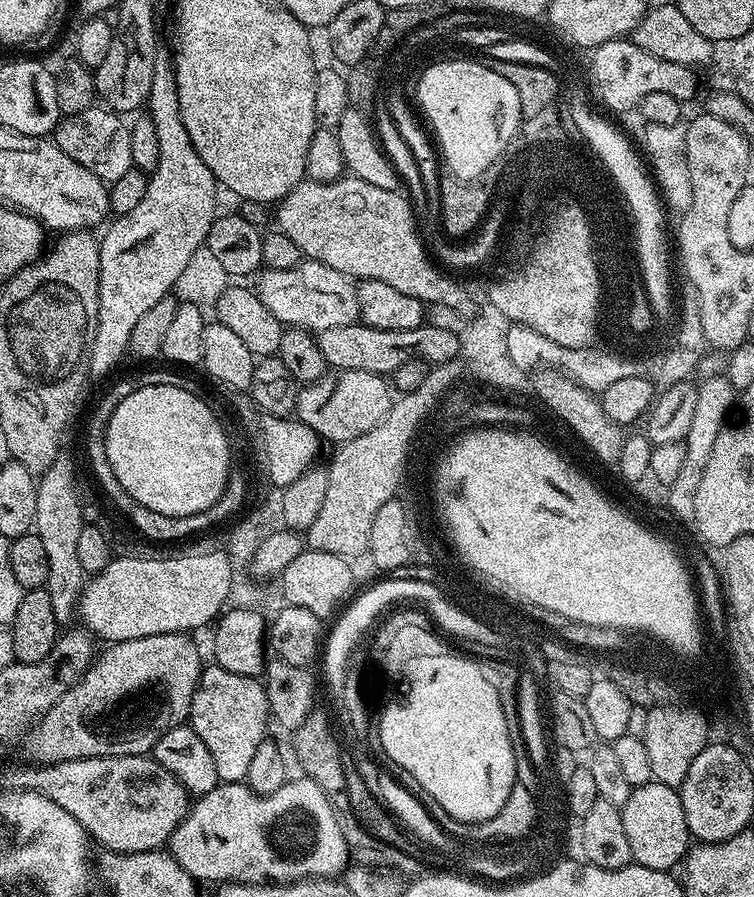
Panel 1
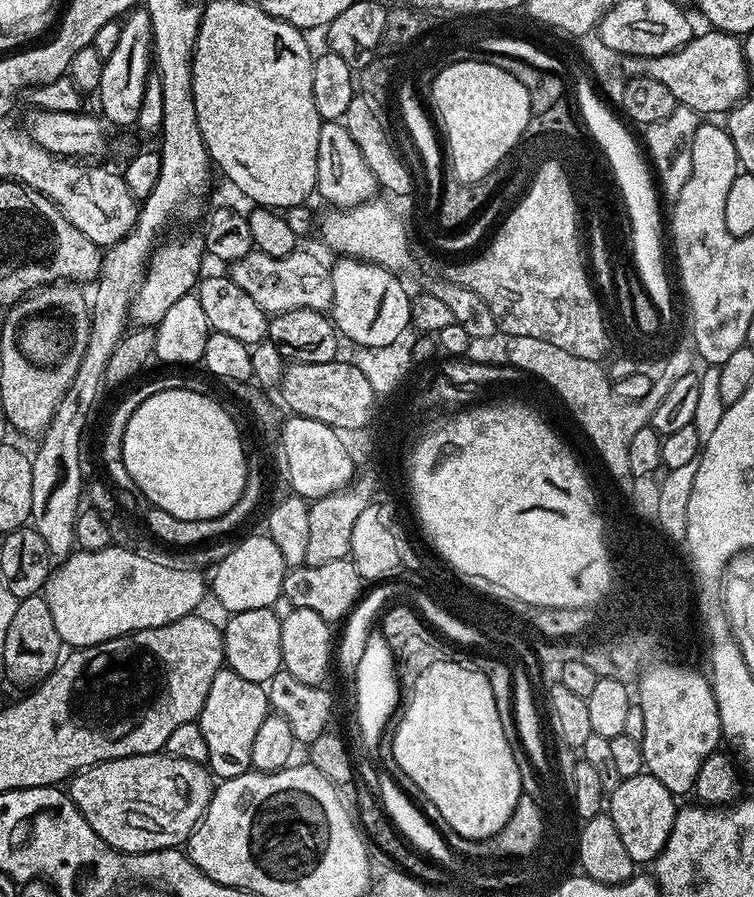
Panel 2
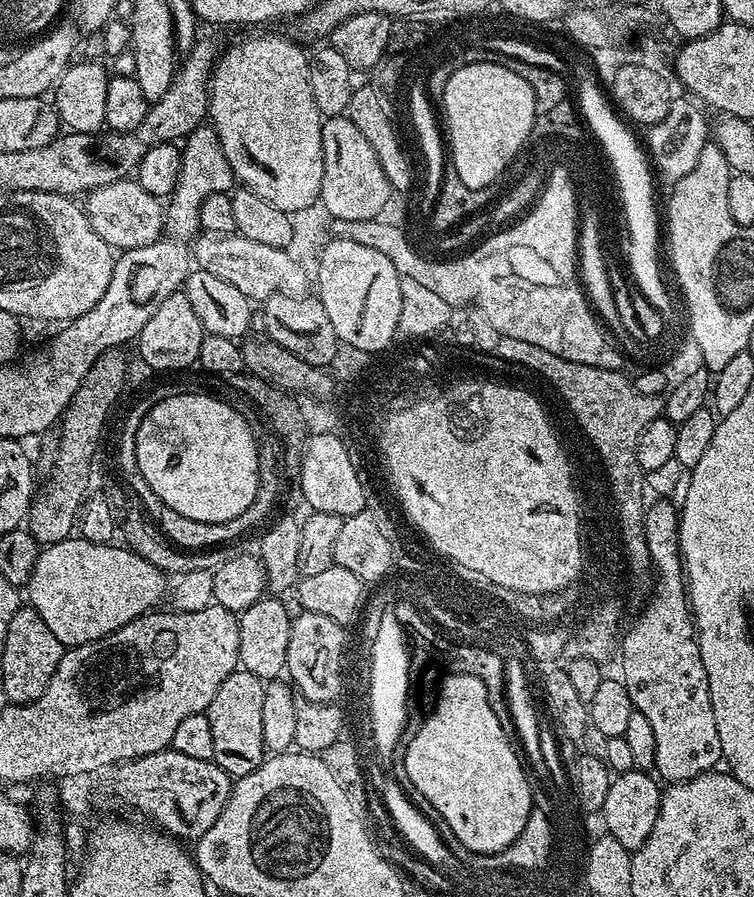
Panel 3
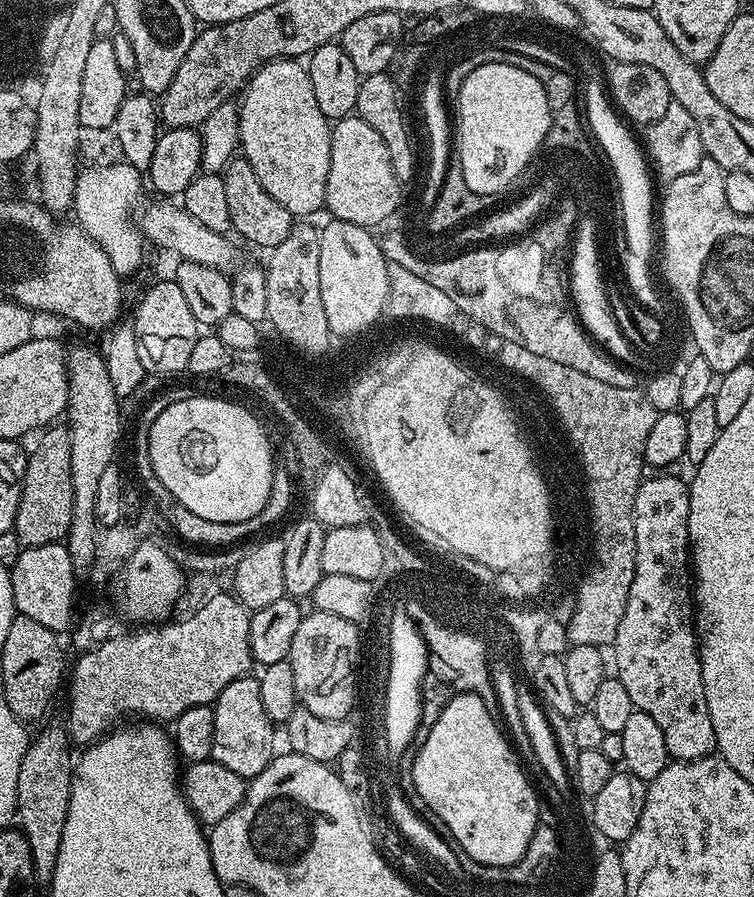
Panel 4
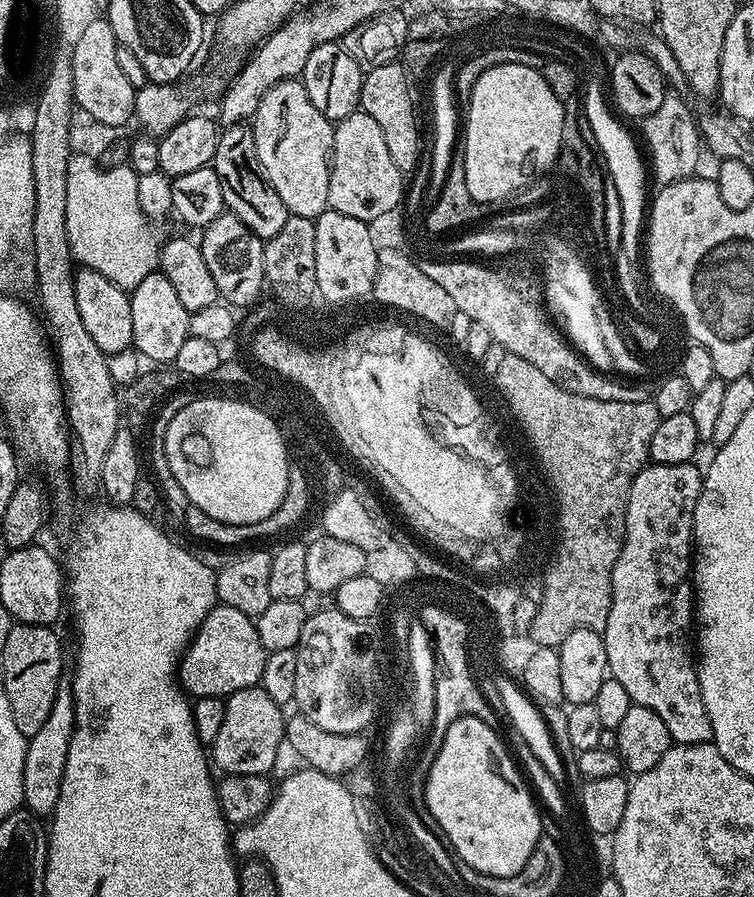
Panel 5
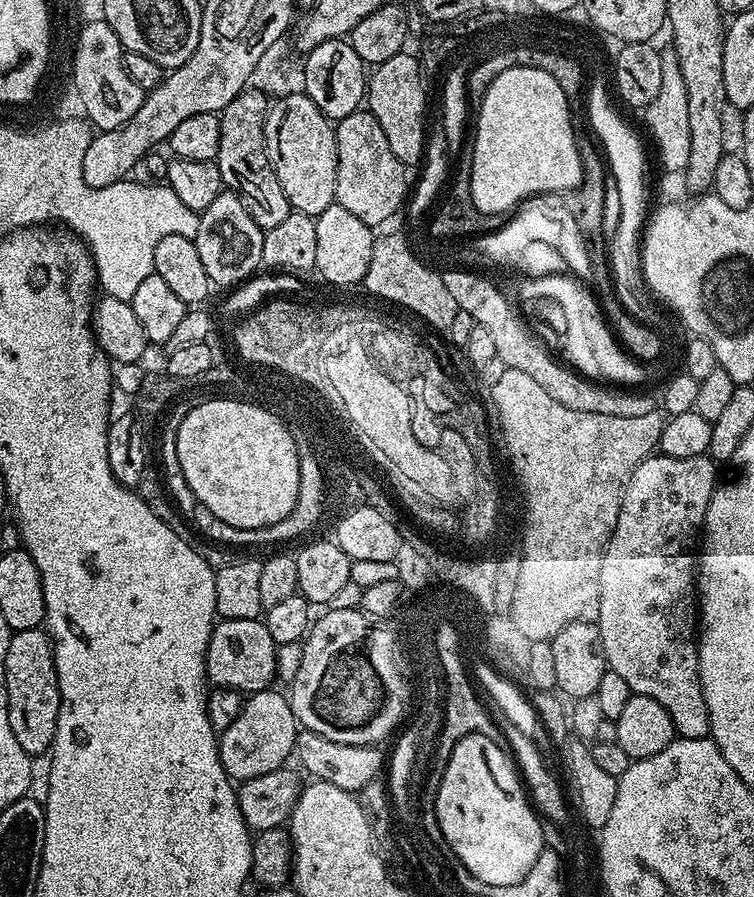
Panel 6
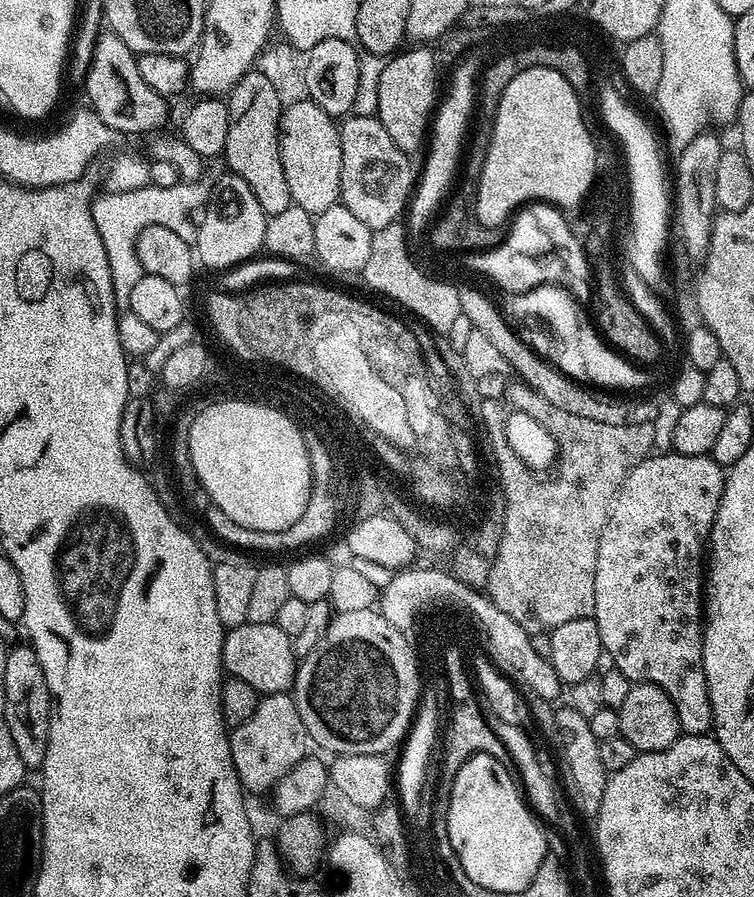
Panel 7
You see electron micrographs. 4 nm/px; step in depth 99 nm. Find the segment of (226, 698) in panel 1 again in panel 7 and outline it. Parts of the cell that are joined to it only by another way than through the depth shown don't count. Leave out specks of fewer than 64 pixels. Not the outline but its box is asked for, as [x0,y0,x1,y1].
[228,692,309,793]

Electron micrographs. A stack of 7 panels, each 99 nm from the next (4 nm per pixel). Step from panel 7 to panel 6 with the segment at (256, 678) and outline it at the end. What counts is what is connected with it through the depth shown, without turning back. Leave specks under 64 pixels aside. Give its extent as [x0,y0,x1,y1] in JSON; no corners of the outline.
[206,619,276,694]

